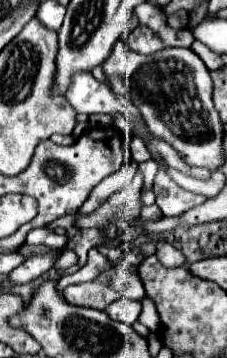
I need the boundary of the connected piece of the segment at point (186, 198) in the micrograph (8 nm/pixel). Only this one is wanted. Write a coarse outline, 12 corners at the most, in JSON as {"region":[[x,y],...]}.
{"region":[[157,173],[153,191],[165,217],[205,203],[205,195],[181,189]]}

